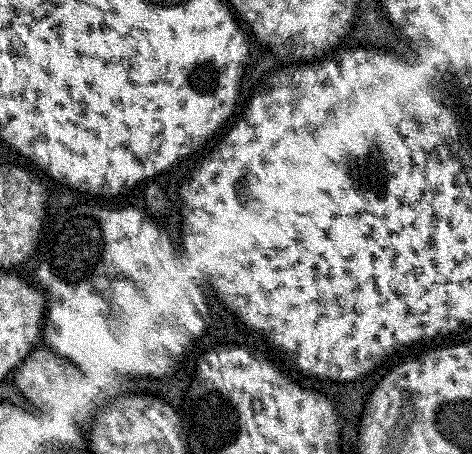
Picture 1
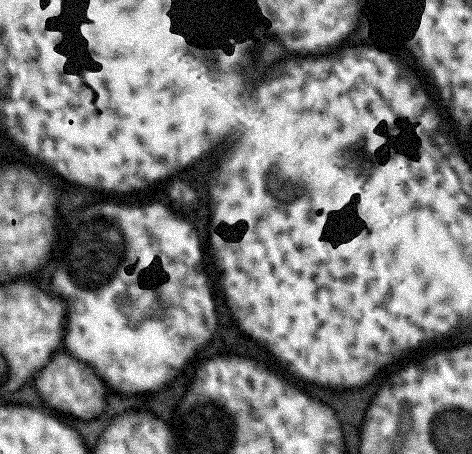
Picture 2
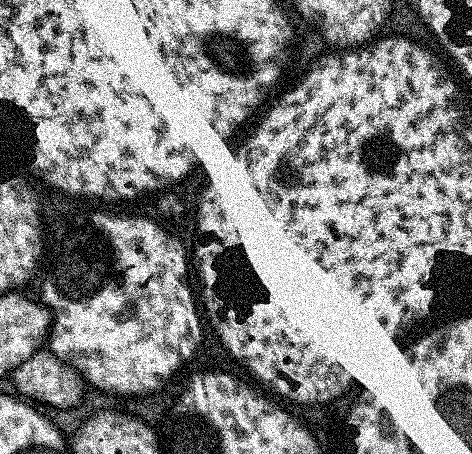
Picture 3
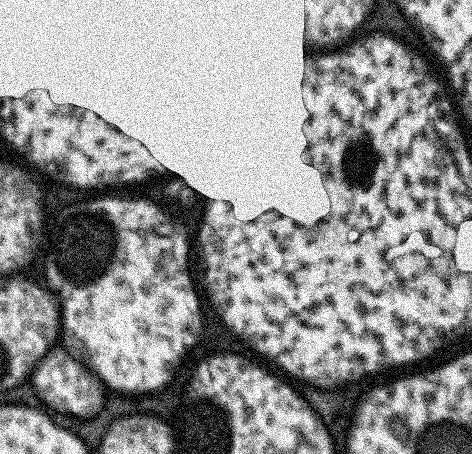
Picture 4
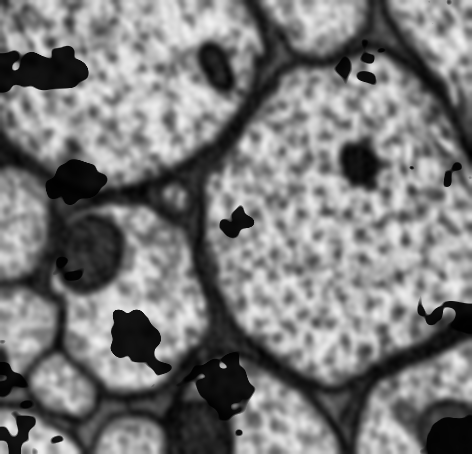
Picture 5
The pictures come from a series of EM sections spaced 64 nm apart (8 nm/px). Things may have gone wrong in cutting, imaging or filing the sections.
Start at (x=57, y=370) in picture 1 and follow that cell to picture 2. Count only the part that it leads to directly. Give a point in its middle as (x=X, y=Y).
(x=71, y=387)

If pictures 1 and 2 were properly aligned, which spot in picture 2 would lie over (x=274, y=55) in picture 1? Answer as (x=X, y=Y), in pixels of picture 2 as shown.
(x=280, y=44)

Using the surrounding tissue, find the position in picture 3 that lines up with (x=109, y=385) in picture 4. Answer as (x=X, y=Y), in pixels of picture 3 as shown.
(x=92, y=384)

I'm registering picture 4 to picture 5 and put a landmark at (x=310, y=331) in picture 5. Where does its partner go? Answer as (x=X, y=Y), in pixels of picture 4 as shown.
(x=298, y=331)

